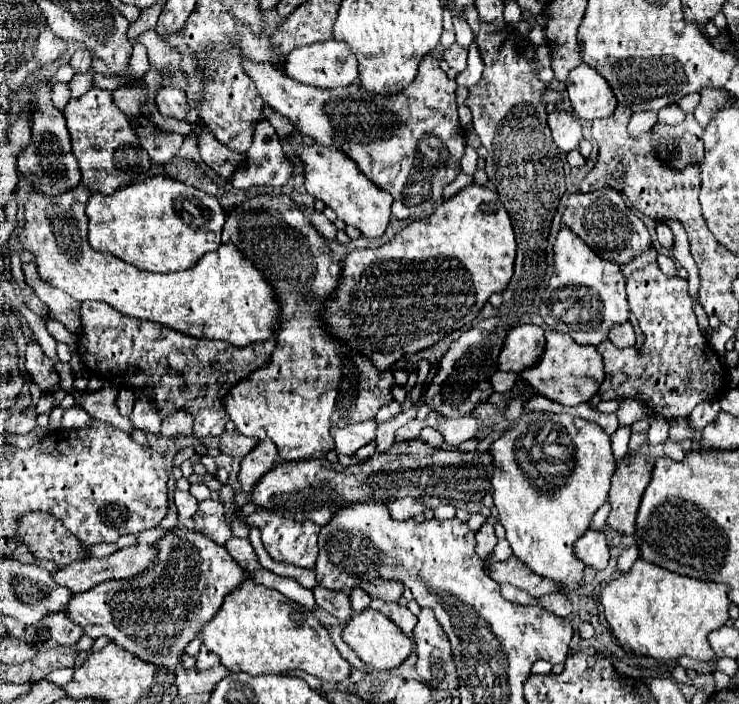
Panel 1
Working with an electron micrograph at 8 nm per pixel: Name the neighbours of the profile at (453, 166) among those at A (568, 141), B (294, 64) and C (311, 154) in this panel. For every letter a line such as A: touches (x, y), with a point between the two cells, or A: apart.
A: apart
B: touches (310, 84)
C: touches (359, 170)

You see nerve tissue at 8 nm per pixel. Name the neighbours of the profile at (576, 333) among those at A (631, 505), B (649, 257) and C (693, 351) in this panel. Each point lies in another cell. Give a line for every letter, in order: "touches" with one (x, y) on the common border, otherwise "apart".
A: apart
B: touches (623, 273)
C: touches (626, 297)

